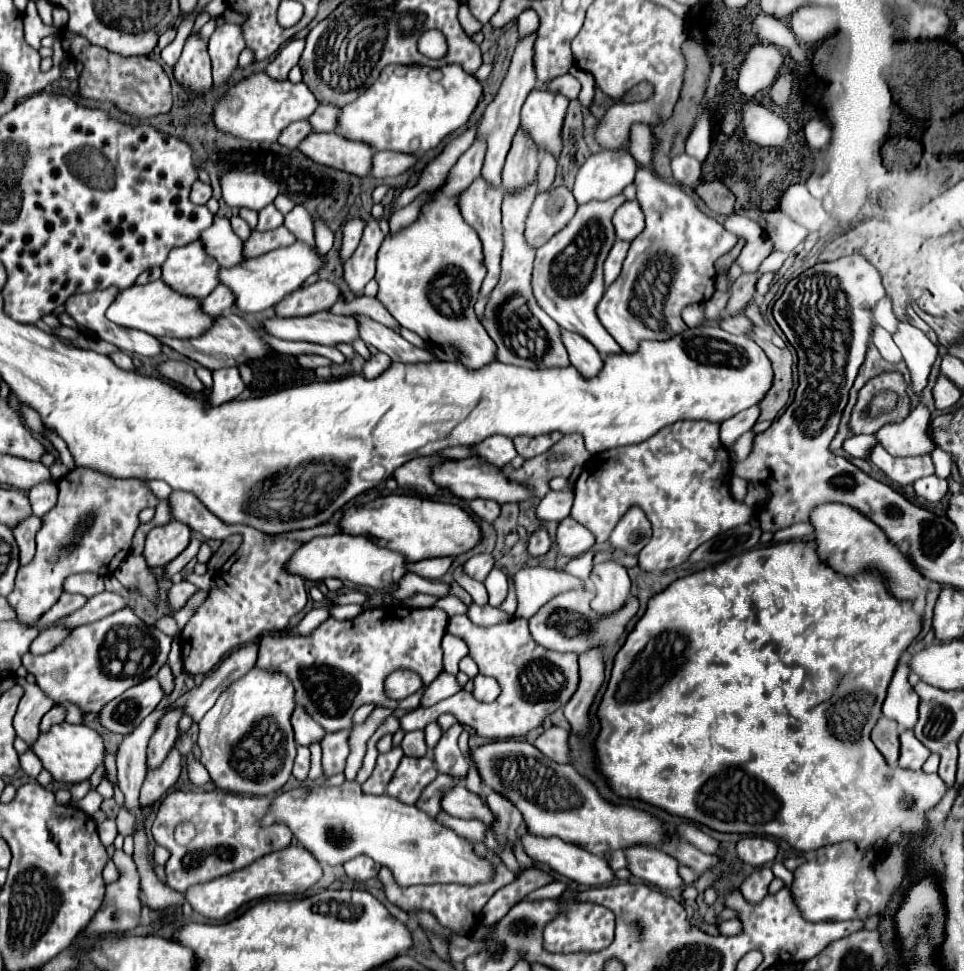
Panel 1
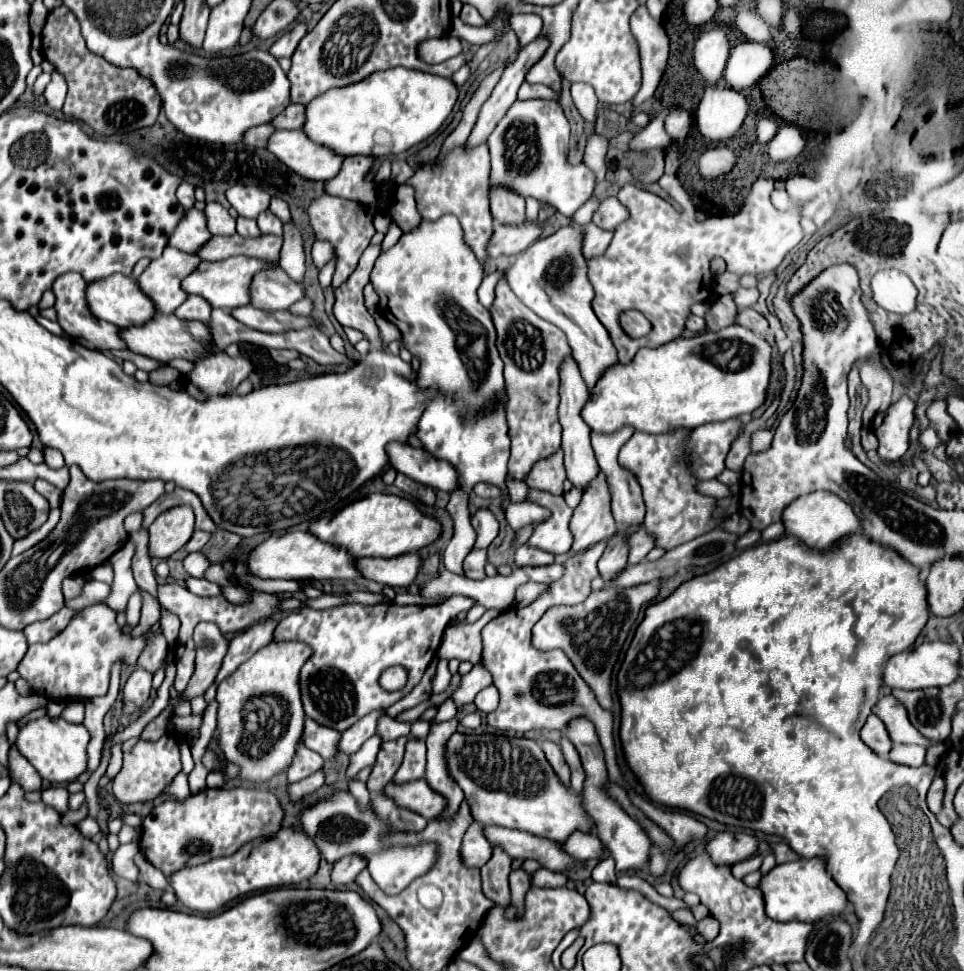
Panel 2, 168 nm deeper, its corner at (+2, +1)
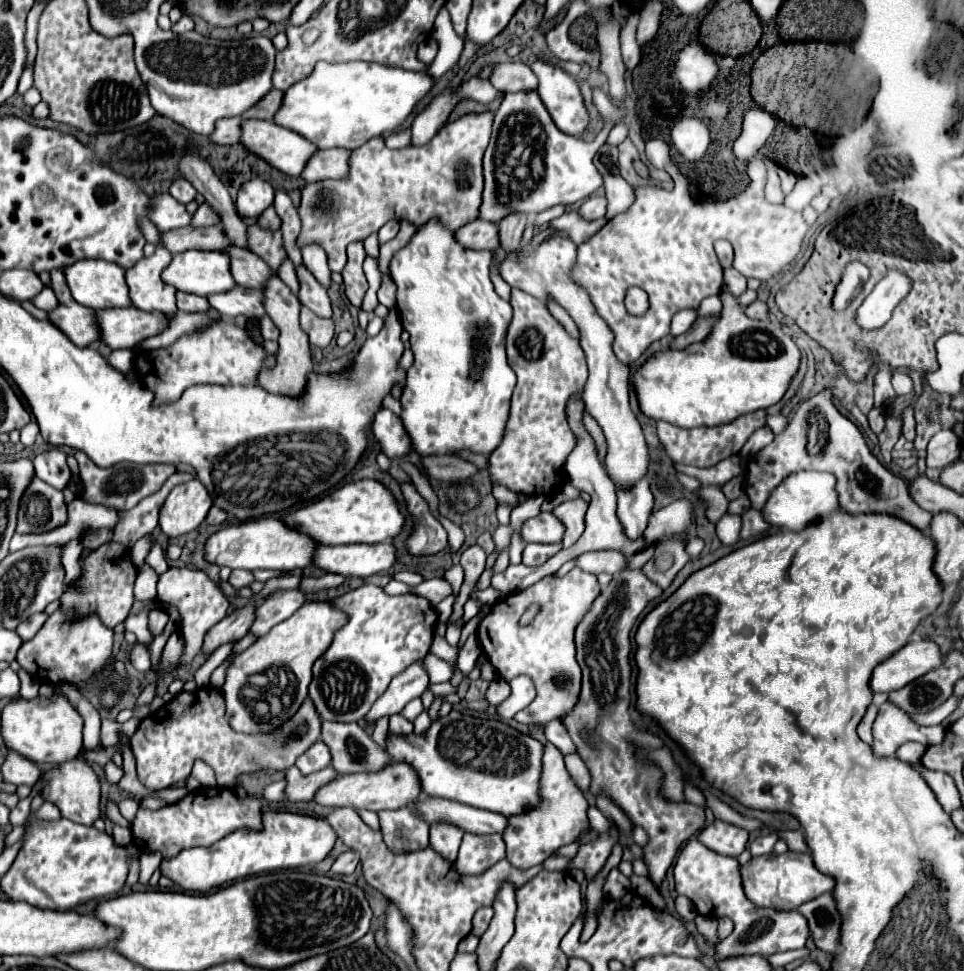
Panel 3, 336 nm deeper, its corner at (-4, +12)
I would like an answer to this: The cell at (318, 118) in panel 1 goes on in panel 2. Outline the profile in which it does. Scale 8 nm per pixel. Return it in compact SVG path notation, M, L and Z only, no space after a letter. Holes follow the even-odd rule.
M288 104L288 108L276 116L276 120L270 120L274 128L286 128L286 130L300 130L304 124L304 106L302 104Z

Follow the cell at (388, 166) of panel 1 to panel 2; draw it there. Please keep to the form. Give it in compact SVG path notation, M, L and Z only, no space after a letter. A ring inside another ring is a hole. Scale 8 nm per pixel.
M346 156L340 172L324 182L324 192L330 196L348 198L362 204L376 203L376 186L366 182L364 174L374 166L372 156Z

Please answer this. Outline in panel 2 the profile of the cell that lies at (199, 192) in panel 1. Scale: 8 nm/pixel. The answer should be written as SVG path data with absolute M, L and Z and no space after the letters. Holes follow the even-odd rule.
M182 182L180 186L178 186L178 192L176 192L176 196L178 196L178 204L182 206L182 208L192 208L194 206L194 186L192 184L188 184L188 182Z

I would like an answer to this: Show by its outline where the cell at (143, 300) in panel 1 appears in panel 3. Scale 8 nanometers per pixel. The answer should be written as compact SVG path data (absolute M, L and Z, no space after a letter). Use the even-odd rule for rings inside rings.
M84 259L78 261L76 265L66 267L66 281L68 287L72 291L72 297L90 309L112 309L112 307L130 307L130 293L128 293L128 285L126 285L126 269L122 269L116 263L110 261L102 261L102 259Z

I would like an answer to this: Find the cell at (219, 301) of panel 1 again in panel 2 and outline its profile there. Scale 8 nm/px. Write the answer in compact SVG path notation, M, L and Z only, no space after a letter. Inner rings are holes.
M188 296L188 300L184 300L184 304L180 304L180 308L176 308L176 316L180 320L200 320L200 322L208 322L210 320L210 304L200 298L200 296Z

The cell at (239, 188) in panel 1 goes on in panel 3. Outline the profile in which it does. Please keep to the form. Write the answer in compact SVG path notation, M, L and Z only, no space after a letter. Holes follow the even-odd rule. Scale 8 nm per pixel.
M250 179L238 189L236 209L242 217L258 219L260 213L274 201L274 187L262 179Z

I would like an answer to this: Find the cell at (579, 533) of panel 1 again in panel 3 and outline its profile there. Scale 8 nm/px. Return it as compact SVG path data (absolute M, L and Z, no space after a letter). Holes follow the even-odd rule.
M540 513L522 525L522 539L526 543L562 543L564 523L554 513Z

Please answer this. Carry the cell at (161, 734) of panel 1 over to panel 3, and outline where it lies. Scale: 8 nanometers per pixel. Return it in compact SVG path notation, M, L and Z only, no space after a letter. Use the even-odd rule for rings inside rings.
M246 605L238 611L232 611L226 615L220 623L210 627L210 631L204 637L202 651L206 657L210 657L218 647L226 643L236 643L240 641L248 631L250 631L250 621L254 621L254 607Z

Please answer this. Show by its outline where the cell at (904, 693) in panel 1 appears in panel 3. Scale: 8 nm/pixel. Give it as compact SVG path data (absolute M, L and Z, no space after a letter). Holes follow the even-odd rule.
M886 701L880 705L878 717L874 721L872 749L876 755L886 757L886 755L894 755L902 743L918 741L924 745L936 745L942 743L944 735L946 729L942 725L932 725L932 727L918 725L906 711Z

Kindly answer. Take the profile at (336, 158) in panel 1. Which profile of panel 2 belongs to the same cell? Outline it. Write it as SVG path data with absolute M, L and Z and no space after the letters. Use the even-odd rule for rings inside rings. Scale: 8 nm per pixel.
M276 130L266 142L266 150L292 172L314 182L336 176L344 160L344 156L310 142L300 130Z

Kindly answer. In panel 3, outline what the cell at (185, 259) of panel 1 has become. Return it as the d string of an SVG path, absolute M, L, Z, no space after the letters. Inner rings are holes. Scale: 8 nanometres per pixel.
M142 221L142 231L146 241L156 245L152 257L144 257L130 271L126 271L126 281L130 287L130 299L134 307L144 311L176 313L176 287L162 281L162 271L172 261L172 253L164 247L160 231L150 221Z

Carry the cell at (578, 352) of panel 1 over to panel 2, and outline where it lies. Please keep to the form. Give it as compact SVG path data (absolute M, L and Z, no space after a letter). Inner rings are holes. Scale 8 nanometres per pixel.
M566 358L560 366L560 406L558 406L558 420L562 426L562 450L564 450L564 468L566 468L566 478L572 482L574 488L578 490L586 490L590 486L590 482L598 476L600 468L596 464L594 458L594 450L590 446L590 426L582 420L580 412L584 408L584 404L588 402L588 388L580 376L578 364L574 362L574 358Z

